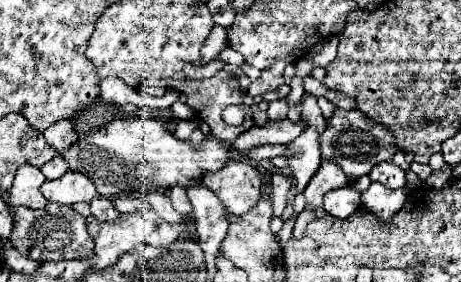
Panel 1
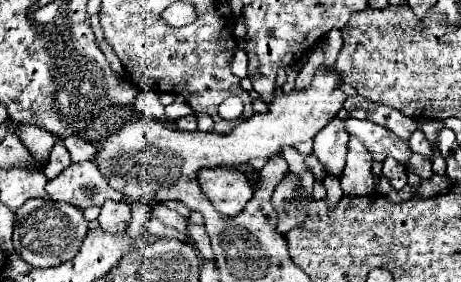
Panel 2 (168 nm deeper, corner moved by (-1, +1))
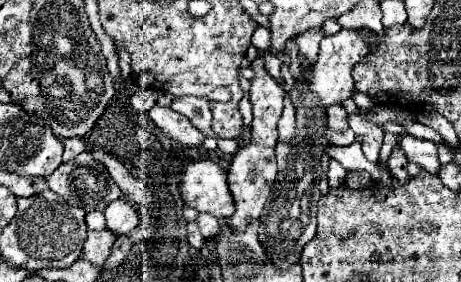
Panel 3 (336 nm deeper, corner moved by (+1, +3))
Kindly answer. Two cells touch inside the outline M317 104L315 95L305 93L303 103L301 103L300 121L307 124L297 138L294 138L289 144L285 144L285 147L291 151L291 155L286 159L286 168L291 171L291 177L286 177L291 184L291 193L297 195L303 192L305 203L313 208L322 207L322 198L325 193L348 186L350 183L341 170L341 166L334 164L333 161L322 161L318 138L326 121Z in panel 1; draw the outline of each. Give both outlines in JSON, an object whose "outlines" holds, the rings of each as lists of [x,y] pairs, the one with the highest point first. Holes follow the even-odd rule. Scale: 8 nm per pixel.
{"outlines":[[[[305,93],[301,103],[300,121],[307,124],[297,138],[285,144],[291,151],[286,159],[286,168],[291,171],[291,177],[286,178],[291,184],[291,193],[295,195],[304,191],[322,163],[318,138],[326,121],[317,104],[315,95]]],[[[322,161],[321,167],[303,191],[305,203],[313,208],[322,207],[322,198],[325,193],[348,186],[349,183],[341,166],[334,164],[333,161]]]]}

